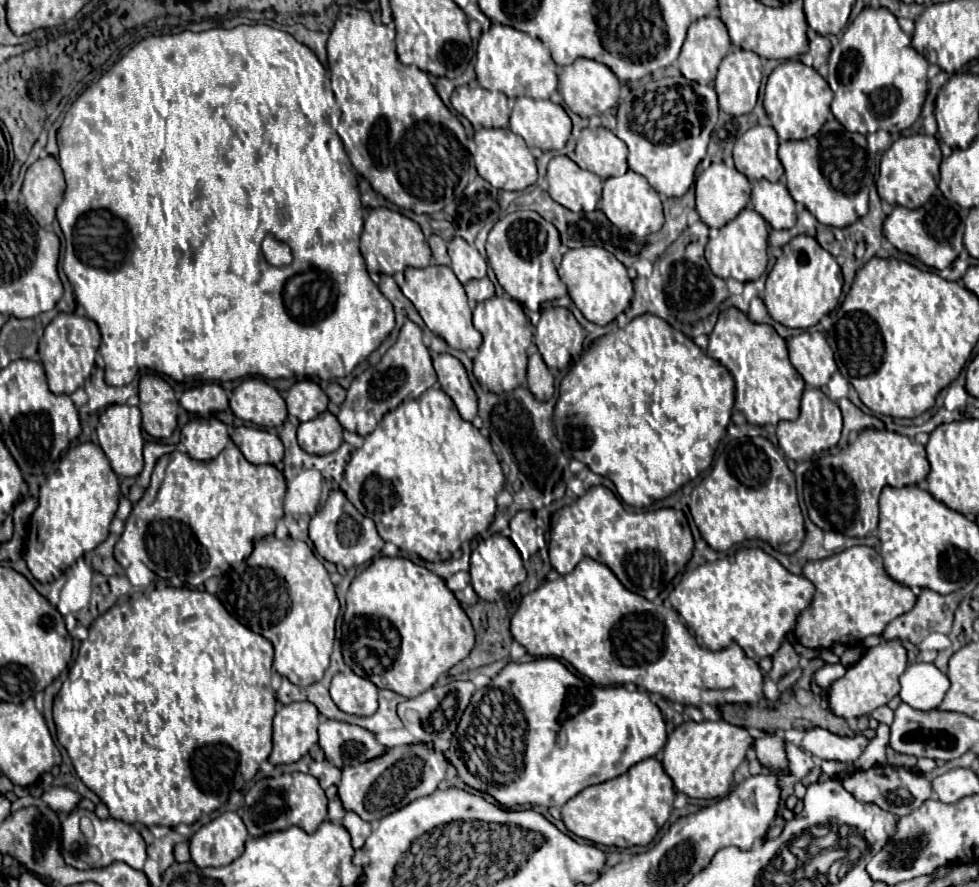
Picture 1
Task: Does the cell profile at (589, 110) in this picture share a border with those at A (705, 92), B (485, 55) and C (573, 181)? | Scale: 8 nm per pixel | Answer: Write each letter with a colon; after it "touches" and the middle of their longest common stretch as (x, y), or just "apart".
A: touches (618, 102)
B: touches (557, 77)
C: apart

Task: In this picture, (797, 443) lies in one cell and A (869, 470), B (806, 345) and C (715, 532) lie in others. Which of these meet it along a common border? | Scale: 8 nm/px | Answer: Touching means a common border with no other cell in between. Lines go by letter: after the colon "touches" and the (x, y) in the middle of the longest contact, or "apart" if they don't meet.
A: touches (823, 453)
B: touches (815, 387)
C: touches (782, 454)

